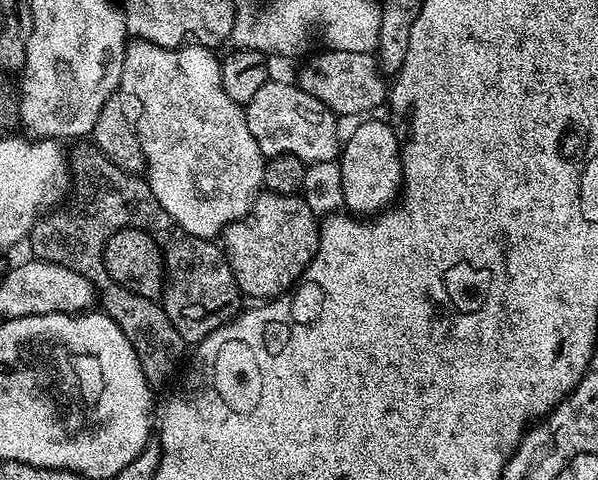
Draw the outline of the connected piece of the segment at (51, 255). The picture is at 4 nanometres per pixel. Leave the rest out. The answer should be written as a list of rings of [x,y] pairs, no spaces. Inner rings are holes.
[[[91,143],[81,146],[76,153],[70,154],[69,166],[73,174],[73,192],[66,204],[40,216],[35,226],[31,228],[30,256],[37,261],[48,261],[58,263],[61,267],[69,267],[69,271],[77,271],[77,275],[85,275],[85,279],[89,279],[97,294],[98,308],[106,313],[109,319],[113,319],[113,323],[117,323],[121,331],[125,331],[125,339],[129,339],[133,351],[137,351],[137,359],[141,363],[141,371],[145,379],[152,387],[159,387],[174,375],[175,368],[183,357],[183,337],[188,341],[188,346],[198,345],[214,329],[227,324],[232,317],[236,316],[245,298],[237,287],[237,279],[233,279],[233,275],[227,268],[227,257],[222,248],[214,240],[189,235],[189,231],[180,227],[169,215],[169,211],[165,211],[161,203],[157,203],[153,191],[142,176],[127,173],[121,167],[112,165],[110,159]],[[122,229],[143,229],[155,238],[159,250],[163,252],[163,296],[161,298],[163,309],[159,306],[158,300],[138,297],[122,280],[116,279],[113,273],[111,278],[111,273],[107,270],[110,269],[108,262],[103,259],[105,243]]]

